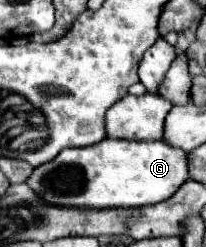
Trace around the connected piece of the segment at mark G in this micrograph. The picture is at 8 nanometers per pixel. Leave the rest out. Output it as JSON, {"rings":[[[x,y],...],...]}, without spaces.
{"rings":[[[106,138],[86,148],[66,148],[52,162],[38,166],[28,178],[30,188],[48,204],[88,208],[134,208],[158,204],[188,180],[188,152],[164,140],[126,142]]]}

